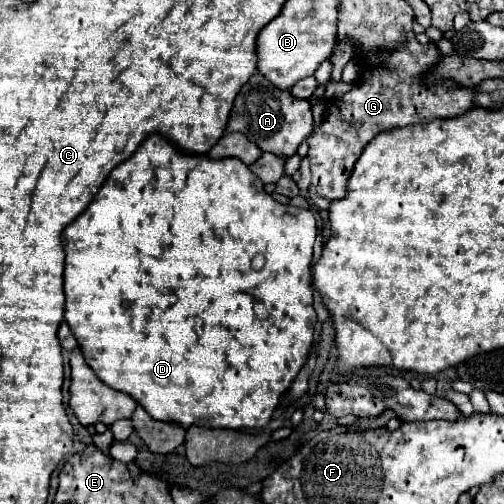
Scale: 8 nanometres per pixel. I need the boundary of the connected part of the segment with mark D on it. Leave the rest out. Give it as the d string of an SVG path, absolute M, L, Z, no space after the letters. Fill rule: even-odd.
M158 133L146 137L138 151L116 171L130 171L130 175L124 183L104 183L88 209L62 233L62 245L66 251L64 321L78 339L86 363L94 369L100 381L112 389L132 395L154 419L176 421L182 427L264 427L270 421L280 395L290 387L300 367L304 365L314 337L316 313L312 309L312 247L316 239L316 221L312 211L278 203L264 191L264 183L240 159L210 159L208 155L188 155L174 147L172 141L162 139ZM256 253L266 257L266 265L260 271L250 267L250 261Z

